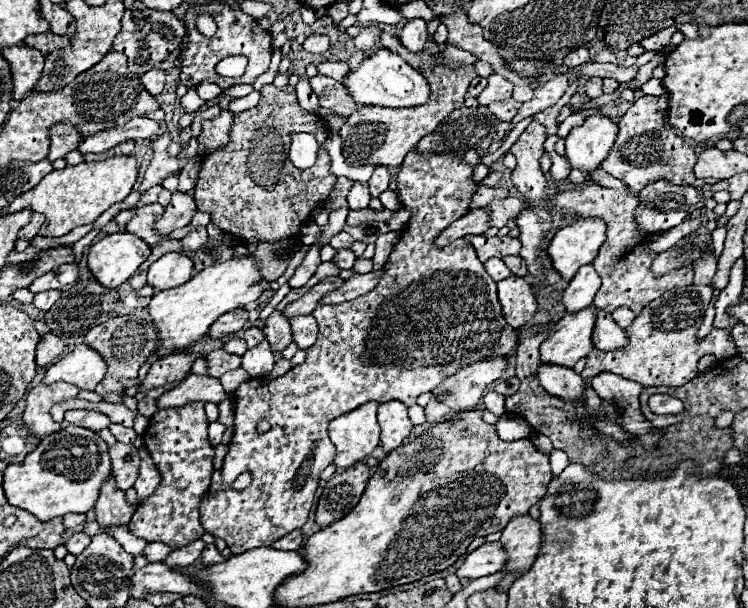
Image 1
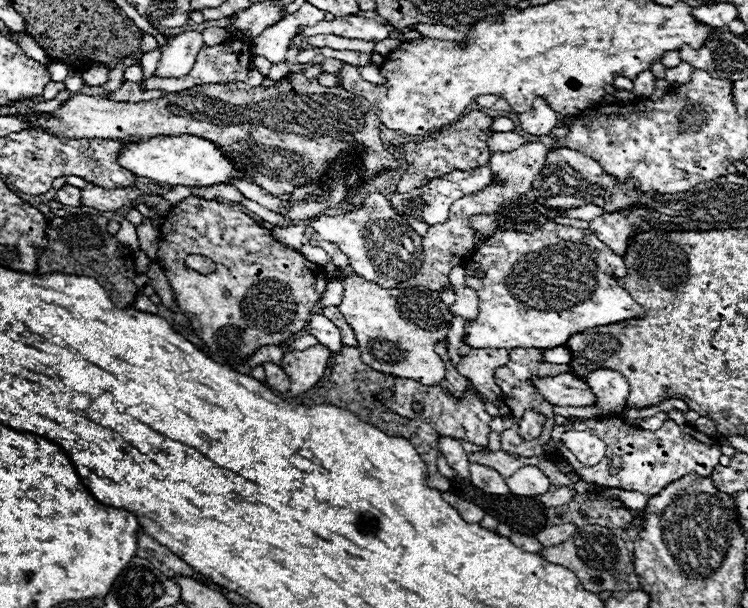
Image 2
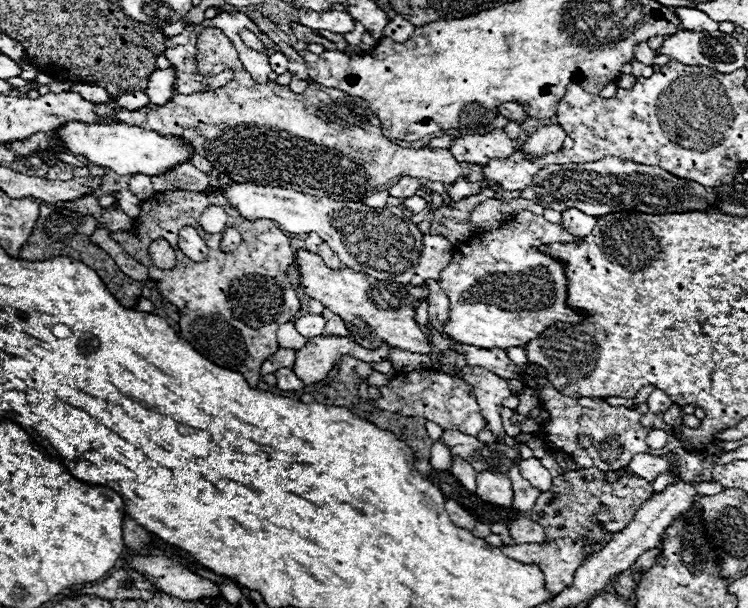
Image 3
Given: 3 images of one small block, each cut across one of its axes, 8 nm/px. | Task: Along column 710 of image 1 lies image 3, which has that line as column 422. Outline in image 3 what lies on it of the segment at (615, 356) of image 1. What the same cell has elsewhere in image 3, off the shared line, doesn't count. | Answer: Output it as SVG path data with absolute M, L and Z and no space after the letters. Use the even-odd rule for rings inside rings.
M298 248L296 254L298 254L296 268L298 268L298 280L300 280L302 292L322 302L334 314L340 314L340 318L344 318L344 324L350 330L350 336L356 342L360 342L360 346L372 350L372 348L378 348L382 340L386 340L390 346L396 346L400 350L408 350L416 354L430 354L432 344L428 336L414 322L416 310L412 308L414 300L428 298L430 292L424 286L376 280L368 274L360 274L350 268L330 270L318 254L308 252L304 248Z

